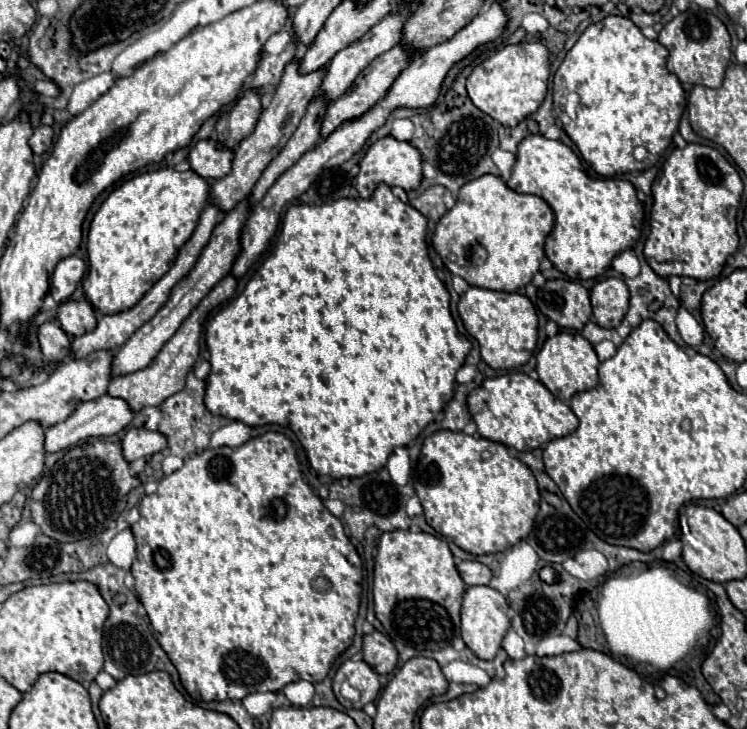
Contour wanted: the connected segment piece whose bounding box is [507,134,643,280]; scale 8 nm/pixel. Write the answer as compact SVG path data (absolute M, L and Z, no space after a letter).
M531 134L523 138L517 148L515 166L511 170L507 186L519 194L535 194L551 206L555 214L555 226L545 240L545 256L559 272L567 274L571 280L587 280L601 276L609 268L611 260L625 248L631 248L641 234L643 206L637 200L633 184L615 178L591 178L583 170L583 164L577 154L559 140L547 140L541 134Z

